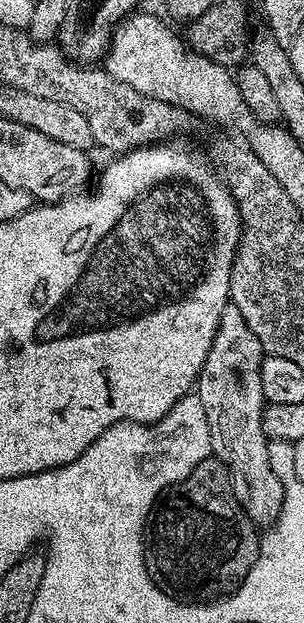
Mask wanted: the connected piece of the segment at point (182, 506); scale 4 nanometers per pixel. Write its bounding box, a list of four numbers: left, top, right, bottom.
[145,455,260,603]

